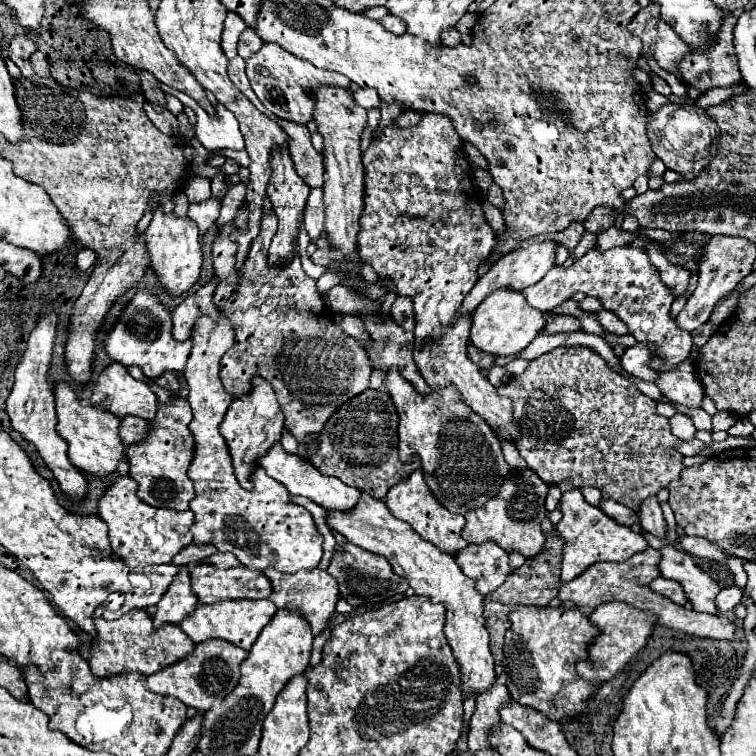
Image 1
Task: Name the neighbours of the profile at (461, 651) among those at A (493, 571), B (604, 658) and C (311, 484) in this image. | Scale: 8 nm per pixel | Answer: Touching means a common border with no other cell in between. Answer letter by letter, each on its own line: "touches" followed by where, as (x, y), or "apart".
A: touches (468, 576)
B: apart
C: touches (346, 509)

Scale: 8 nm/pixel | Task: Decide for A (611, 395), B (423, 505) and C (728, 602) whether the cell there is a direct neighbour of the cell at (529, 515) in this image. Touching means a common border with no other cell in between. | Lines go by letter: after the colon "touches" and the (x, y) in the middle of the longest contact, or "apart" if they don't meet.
A: touches (537, 474)
B: touches (462, 529)
C: apart

